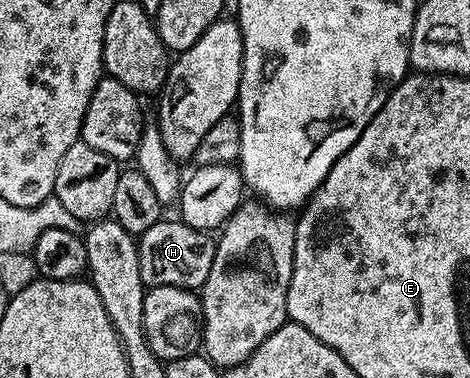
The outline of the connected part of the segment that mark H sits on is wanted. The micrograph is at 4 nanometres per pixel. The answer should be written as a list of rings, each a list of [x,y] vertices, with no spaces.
[[[163,218],[137,240],[139,275],[146,289],[175,286],[200,290],[207,282],[207,274],[211,274],[211,262],[215,258],[216,249],[217,245],[210,233],[195,230],[179,218]]]

